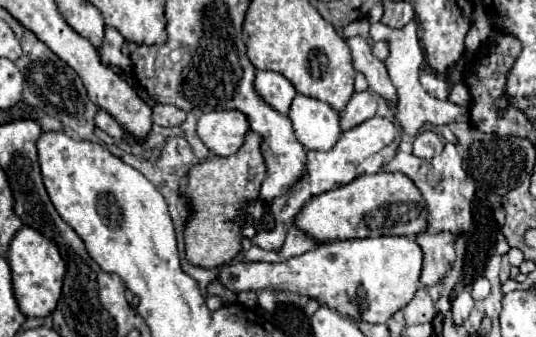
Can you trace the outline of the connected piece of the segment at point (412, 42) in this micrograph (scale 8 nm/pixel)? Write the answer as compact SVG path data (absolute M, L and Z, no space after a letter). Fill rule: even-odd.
M411 20L403 28L389 28L387 24L371 24L371 38L373 40L383 40L389 44L389 56L385 60L385 66L389 70L391 82L397 88L399 104L393 106L393 112L397 120L401 122L403 130L407 134L417 134L423 124L449 124L449 122L469 122L469 108L457 106L449 100L437 100L429 96L423 86L419 84L419 68L423 64L423 48L419 42L419 32L417 32L417 22Z

